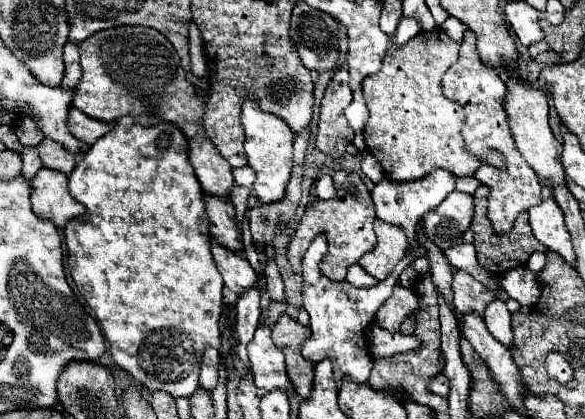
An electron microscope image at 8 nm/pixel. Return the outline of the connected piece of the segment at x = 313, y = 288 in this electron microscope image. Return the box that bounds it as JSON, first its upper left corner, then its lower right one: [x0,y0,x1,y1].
[302,235,426,383]

